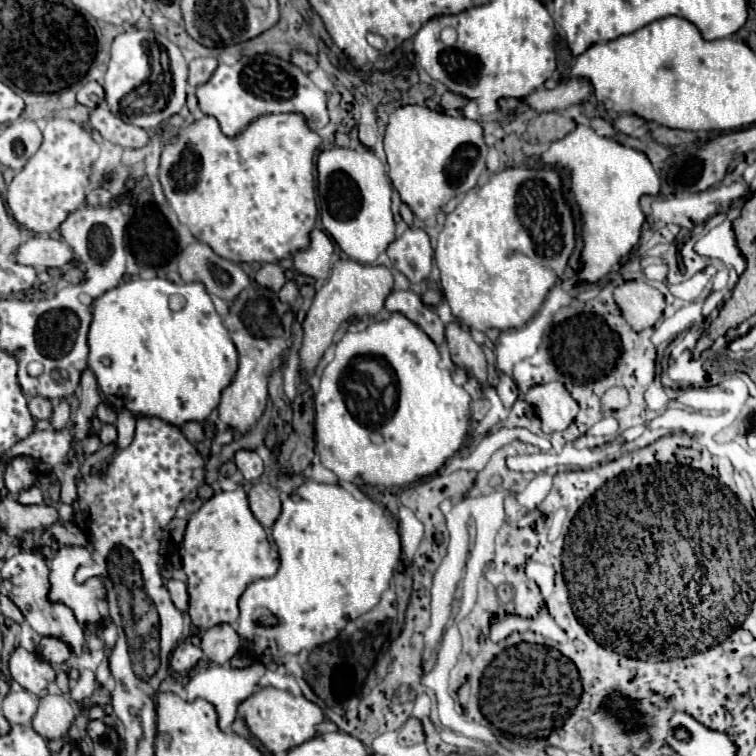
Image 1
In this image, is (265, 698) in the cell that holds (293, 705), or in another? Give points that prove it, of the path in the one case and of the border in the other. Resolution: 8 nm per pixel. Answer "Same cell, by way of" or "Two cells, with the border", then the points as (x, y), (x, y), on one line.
Same cell, by way of (279, 696)

